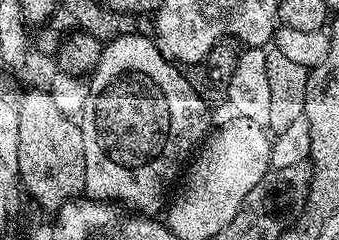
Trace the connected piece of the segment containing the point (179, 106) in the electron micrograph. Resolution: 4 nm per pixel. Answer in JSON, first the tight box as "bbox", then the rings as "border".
{"bbox":[79,34,210,218],"border":[[[137,34],[118,35],[121,36],[118,40],[110,44],[108,41],[102,47],[97,68],[88,81],[87,106],[83,106],[79,117],[83,154],[87,162],[84,195],[88,199],[112,202],[153,218],[158,215],[160,208],[162,211],[166,207],[167,197],[178,183],[187,161],[210,135],[210,105],[199,94],[195,94],[188,75],[164,56],[150,37],[148,40],[145,36],[133,35]]]}

